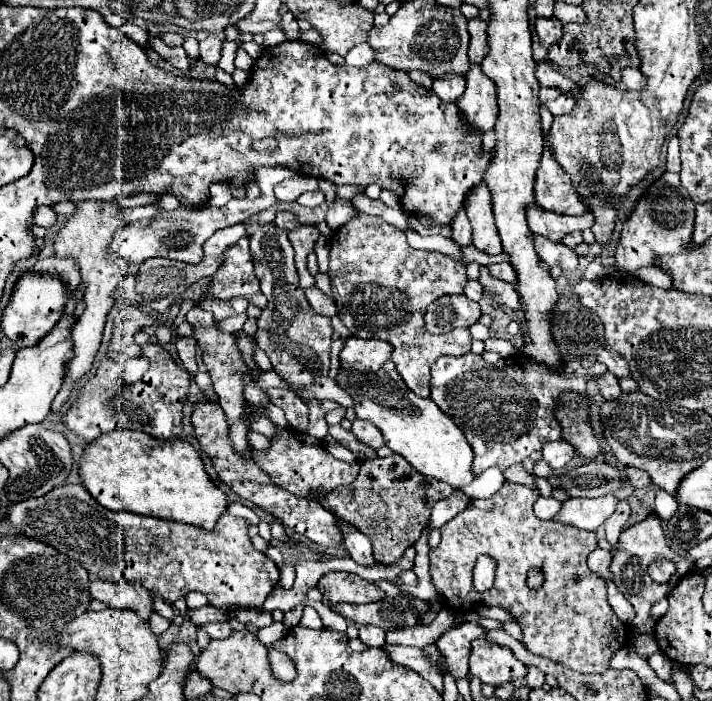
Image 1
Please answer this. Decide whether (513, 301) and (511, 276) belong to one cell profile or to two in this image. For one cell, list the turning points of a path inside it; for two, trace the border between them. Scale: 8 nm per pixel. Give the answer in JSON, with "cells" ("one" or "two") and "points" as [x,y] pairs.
{"cells":"two","points":[[487,267],[489,273],[491,273],[493,277],[496,277],[497,279],[503,281],[507,281],[507,283],[517,285]]}

